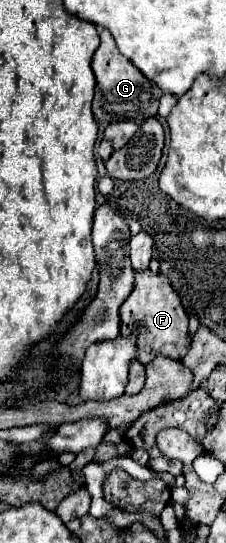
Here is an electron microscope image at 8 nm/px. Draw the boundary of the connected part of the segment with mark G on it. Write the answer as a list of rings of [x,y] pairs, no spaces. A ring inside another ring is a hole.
[[[107,28],[99,30],[101,44],[93,56],[93,72],[95,72],[95,96],[93,96],[93,114],[97,120],[103,122],[119,122],[119,120],[135,120],[143,122],[149,116],[157,114],[159,100],[163,92],[147,78],[117,50],[115,40]]]

